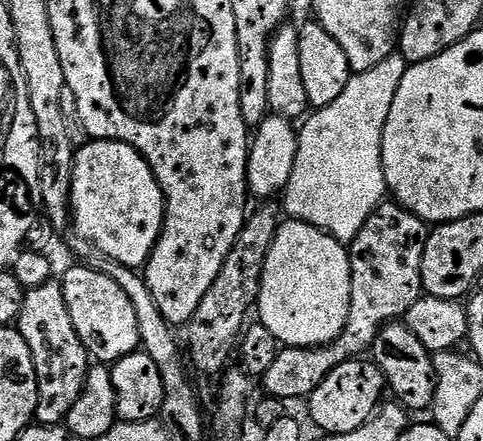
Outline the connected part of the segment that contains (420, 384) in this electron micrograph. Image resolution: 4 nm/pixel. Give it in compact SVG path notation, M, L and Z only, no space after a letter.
M390 323L378 331L371 346L371 360L380 367L388 392L391 397L393 393L392 400L396 404L402 405L413 415L423 412L424 409L425 412L432 410L437 382L433 354L427 347L423 347L423 343L419 343L418 337L404 323Z

